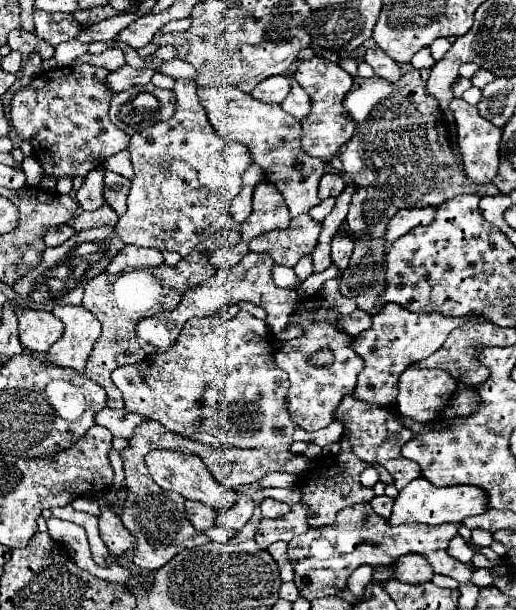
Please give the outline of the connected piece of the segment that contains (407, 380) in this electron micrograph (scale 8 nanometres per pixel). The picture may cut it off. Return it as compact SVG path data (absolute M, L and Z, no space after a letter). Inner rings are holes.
M407 369L397 383L397 411L401 417L431 423L441 417L455 395L457 381L441 369Z

